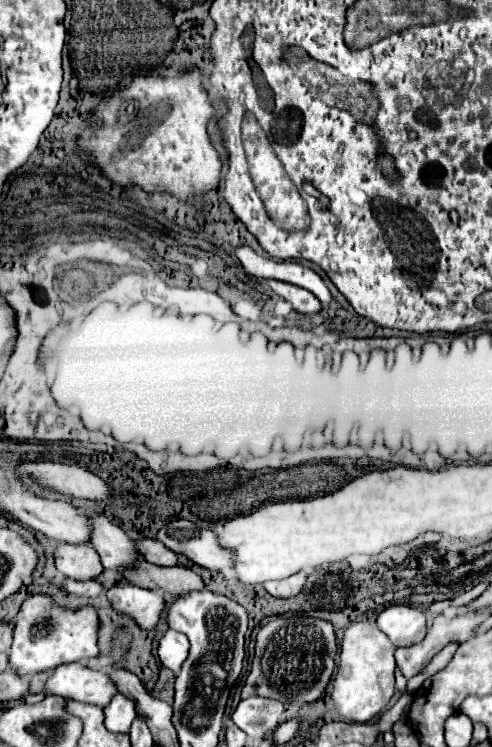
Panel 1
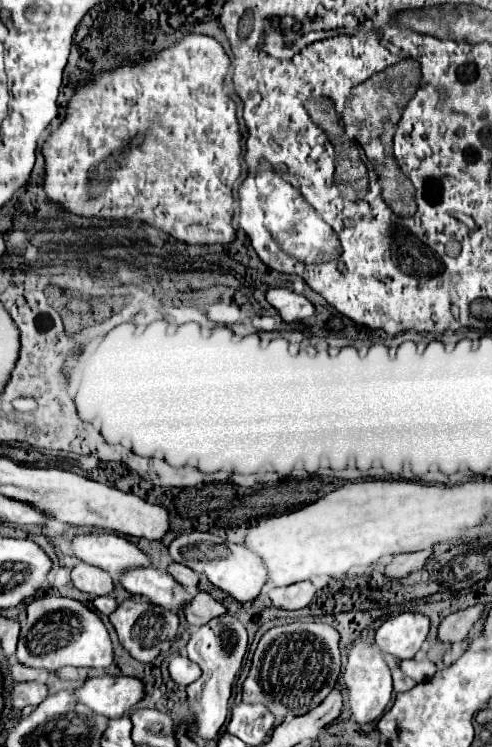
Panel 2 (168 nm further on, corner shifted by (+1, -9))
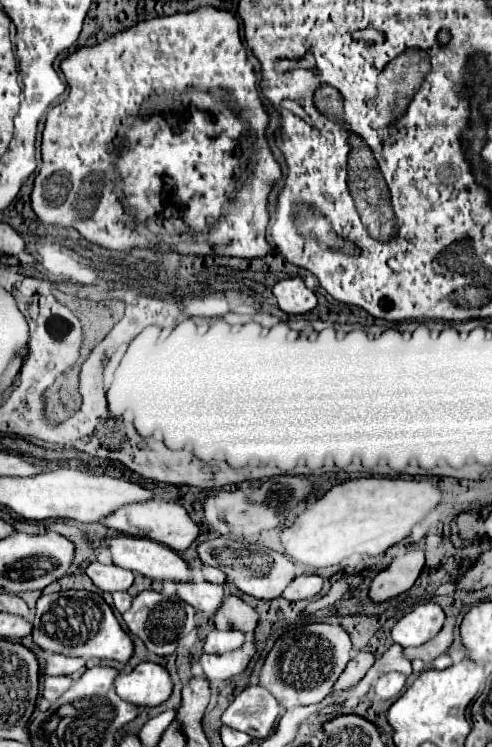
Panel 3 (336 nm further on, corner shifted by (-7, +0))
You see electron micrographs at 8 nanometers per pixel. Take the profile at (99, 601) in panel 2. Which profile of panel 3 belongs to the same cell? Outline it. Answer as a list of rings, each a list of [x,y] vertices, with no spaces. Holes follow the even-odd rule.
[[[113,592],[113,602],[115,602],[115,608],[123,614],[123,612],[127,612],[131,608],[133,598],[127,592]]]

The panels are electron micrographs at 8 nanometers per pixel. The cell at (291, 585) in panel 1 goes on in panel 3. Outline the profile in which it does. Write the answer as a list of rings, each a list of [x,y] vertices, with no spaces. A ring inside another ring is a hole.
[[[301,574],[297,576],[287,590],[283,592],[283,598],[287,600],[311,600],[313,596],[317,596],[323,588],[323,578],[315,576],[315,574]]]

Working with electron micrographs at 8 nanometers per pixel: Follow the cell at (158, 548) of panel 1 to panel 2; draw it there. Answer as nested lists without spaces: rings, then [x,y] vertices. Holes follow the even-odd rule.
[[[171,563],[171,565],[167,567],[167,573],[171,573],[171,577],[173,577],[173,579],[177,579],[177,583],[181,583],[181,585],[183,585],[183,587],[187,587],[187,589],[197,587],[199,577],[197,577],[189,567],[185,567],[185,565]]]

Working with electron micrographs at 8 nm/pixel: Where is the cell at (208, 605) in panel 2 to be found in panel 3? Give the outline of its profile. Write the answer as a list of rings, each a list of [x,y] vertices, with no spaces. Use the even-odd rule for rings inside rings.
[[[227,596],[223,608],[213,616],[219,630],[239,630],[243,634],[253,634],[257,628],[259,614],[255,608],[245,604],[237,596]]]

